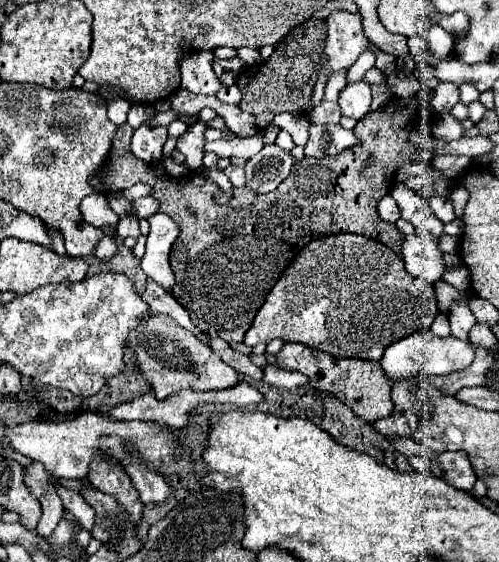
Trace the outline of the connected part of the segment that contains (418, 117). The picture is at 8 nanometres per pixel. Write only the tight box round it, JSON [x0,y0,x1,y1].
[91,97,433,345]

